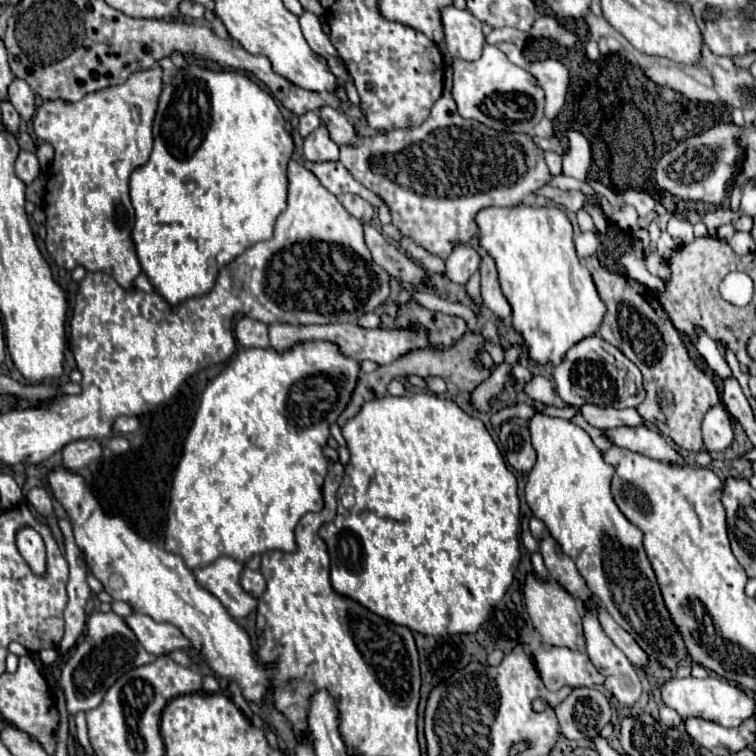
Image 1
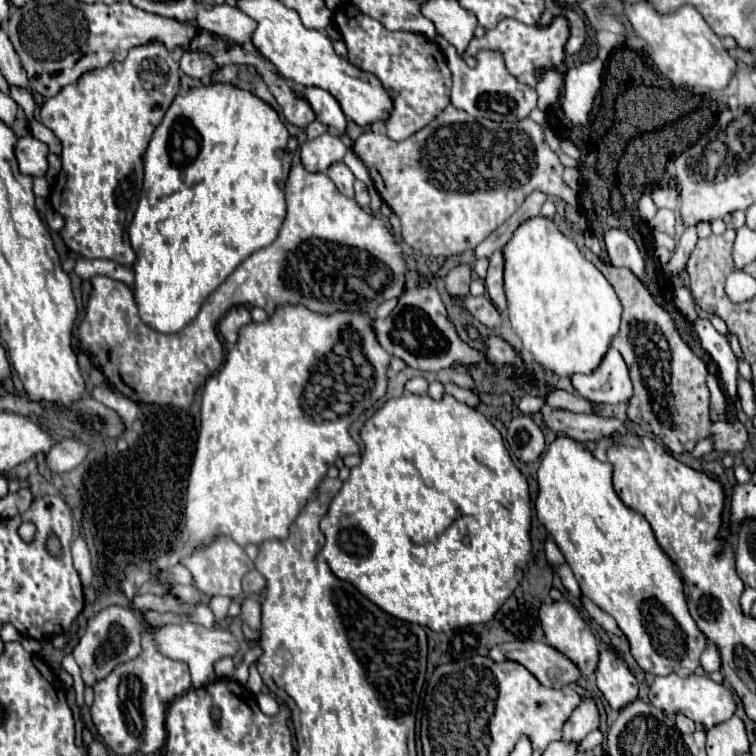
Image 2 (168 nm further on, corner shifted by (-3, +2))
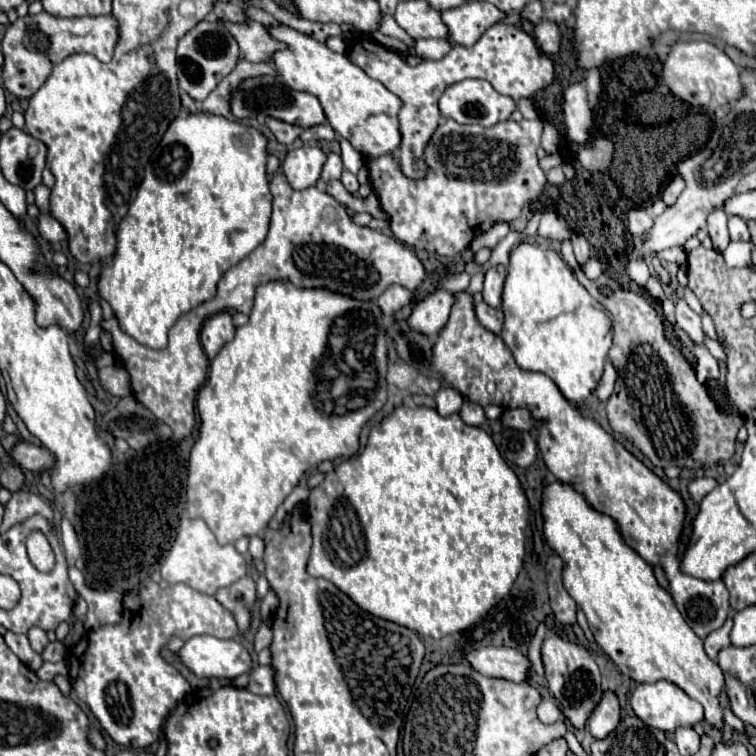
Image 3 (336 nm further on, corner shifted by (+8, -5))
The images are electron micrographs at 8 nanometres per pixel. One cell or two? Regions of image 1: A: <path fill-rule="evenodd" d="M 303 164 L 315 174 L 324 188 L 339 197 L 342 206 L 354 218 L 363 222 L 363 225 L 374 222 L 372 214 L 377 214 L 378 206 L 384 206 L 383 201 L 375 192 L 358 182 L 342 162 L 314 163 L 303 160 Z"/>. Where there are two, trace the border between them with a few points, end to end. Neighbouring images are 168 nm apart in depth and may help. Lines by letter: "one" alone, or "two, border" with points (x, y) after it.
A: two, border (339, 197), (346, 192), (356, 193), (377, 210)

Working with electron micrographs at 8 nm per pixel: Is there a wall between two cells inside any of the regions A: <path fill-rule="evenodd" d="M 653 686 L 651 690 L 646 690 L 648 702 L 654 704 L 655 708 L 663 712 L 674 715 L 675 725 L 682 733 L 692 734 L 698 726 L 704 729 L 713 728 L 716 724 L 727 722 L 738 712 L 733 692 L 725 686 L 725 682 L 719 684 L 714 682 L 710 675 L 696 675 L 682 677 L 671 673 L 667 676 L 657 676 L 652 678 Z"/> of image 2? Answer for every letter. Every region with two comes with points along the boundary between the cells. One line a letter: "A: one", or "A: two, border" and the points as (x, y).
A: two, border (674, 715), (677, 712), (683, 713), (697, 726)

